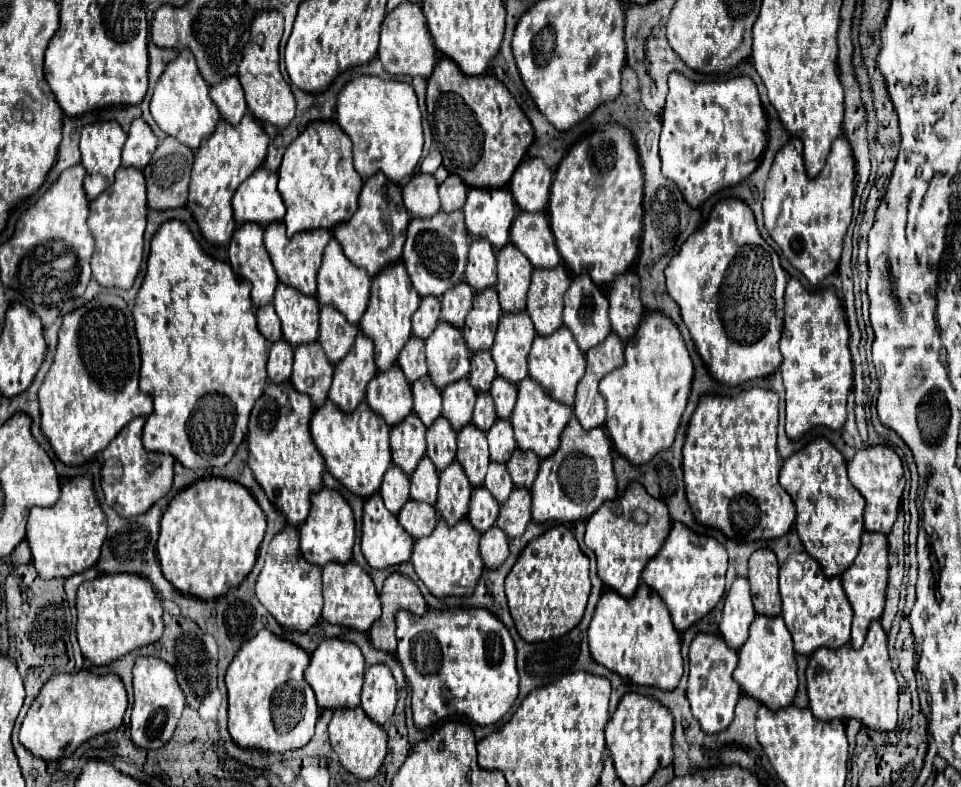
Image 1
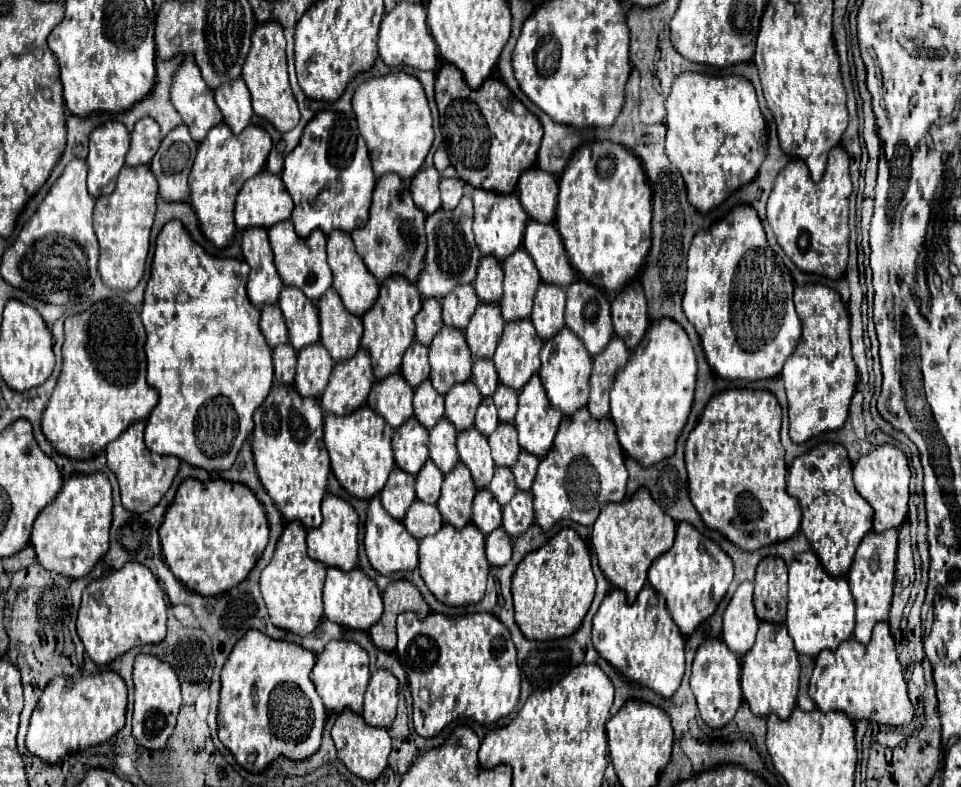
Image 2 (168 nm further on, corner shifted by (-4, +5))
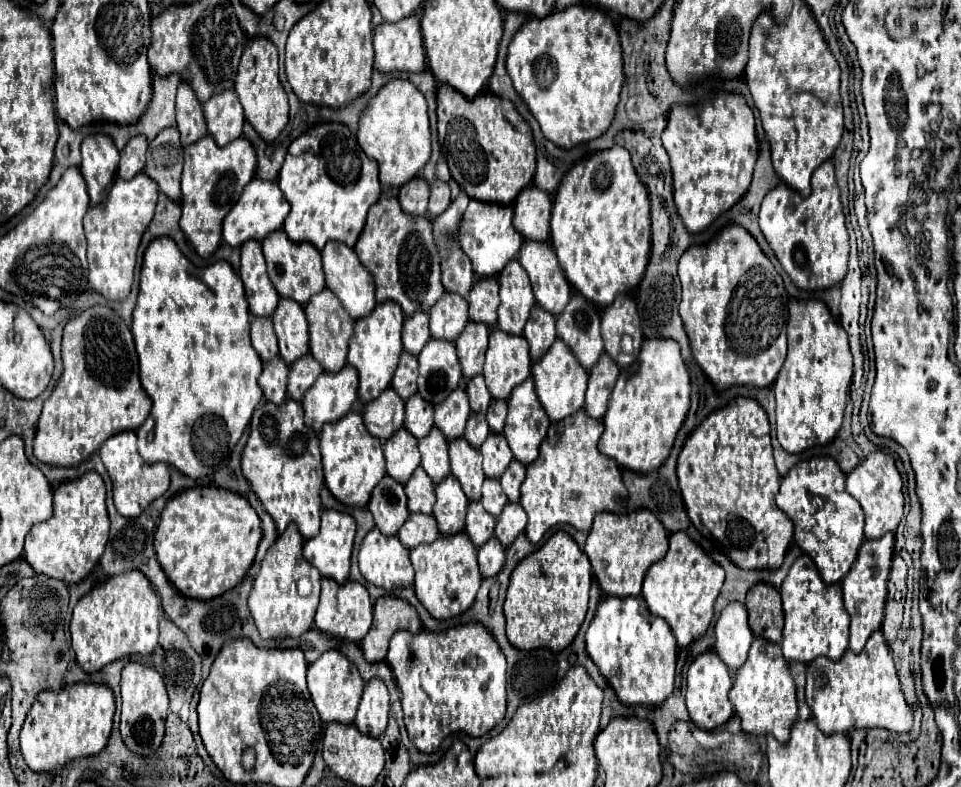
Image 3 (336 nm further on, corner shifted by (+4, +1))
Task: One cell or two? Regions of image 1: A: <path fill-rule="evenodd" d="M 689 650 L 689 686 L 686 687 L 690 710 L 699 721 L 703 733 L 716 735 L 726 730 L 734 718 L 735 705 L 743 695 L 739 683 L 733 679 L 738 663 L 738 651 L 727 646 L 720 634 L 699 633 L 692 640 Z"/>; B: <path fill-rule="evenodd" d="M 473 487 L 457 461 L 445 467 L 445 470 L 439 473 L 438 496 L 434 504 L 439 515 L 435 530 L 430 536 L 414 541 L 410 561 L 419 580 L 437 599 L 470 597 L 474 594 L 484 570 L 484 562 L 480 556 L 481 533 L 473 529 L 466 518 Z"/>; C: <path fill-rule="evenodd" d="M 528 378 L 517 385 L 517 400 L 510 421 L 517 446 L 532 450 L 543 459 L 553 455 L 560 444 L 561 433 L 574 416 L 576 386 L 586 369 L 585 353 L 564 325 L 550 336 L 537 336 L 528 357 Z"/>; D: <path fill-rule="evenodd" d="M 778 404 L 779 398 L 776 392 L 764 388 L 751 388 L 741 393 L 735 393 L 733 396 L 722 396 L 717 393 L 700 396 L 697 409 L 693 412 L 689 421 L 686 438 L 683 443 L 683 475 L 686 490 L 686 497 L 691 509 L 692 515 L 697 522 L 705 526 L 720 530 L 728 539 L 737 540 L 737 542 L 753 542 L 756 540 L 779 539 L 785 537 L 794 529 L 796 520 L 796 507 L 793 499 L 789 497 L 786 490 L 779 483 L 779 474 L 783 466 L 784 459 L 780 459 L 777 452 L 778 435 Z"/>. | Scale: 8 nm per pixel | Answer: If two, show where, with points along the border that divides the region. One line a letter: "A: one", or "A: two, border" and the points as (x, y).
A: one
B: two, border (439, 518), (444, 519), (450, 525), (463, 517), (465, 518)
C: two, border (528, 377), (535, 381), (550, 397), (563, 402), (571, 409)
D: one

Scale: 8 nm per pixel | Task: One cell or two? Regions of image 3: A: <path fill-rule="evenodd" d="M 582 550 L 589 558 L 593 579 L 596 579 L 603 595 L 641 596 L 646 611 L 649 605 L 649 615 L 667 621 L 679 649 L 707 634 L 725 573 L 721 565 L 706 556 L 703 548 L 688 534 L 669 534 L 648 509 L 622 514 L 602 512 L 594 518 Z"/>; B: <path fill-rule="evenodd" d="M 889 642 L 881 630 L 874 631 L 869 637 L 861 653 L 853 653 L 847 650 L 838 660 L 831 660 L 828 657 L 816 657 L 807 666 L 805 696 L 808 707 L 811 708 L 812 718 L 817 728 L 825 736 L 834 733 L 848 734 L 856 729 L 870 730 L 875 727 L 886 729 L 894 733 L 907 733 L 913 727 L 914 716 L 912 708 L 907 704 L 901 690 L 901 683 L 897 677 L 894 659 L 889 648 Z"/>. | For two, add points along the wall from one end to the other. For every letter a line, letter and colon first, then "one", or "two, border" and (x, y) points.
A: two, border (670, 534), (667, 538), (666, 552), (644, 574), (641, 595)
B: one

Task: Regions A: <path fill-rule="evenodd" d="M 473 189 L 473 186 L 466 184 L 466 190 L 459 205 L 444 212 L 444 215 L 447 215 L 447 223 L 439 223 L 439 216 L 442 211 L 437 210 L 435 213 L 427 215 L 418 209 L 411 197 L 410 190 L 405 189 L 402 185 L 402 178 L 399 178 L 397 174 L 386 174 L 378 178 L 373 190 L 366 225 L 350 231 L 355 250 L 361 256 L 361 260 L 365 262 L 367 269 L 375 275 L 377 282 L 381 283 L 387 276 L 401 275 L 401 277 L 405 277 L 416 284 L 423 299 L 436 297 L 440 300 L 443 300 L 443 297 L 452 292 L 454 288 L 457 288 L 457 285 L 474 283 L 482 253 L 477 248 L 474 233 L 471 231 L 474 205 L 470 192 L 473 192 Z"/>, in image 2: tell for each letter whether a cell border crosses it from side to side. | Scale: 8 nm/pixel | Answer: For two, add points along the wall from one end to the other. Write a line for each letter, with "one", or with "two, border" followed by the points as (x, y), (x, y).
A: two, border (427, 215), (423, 225), (425, 252), (421, 269), (415, 282)

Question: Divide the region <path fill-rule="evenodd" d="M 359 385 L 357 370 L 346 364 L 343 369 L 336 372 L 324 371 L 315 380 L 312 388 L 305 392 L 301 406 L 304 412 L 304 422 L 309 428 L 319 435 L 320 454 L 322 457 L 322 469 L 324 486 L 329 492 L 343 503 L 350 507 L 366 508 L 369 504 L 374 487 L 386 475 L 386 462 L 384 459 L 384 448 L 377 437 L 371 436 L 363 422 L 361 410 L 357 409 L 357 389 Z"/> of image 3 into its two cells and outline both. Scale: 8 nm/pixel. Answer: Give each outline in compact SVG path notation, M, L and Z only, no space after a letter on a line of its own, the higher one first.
M349 364L336 372L321 373L300 402L305 425L319 435L324 424L345 417L358 405L358 385L357 370Z
M355 408L339 421L324 424L319 441L324 486L340 503L366 508L374 487L386 475L386 462L383 445L365 428L361 410Z

